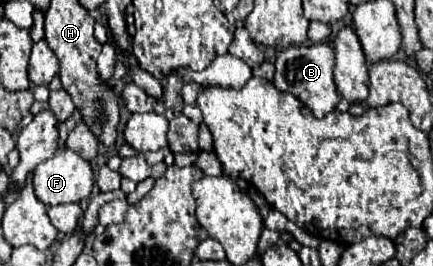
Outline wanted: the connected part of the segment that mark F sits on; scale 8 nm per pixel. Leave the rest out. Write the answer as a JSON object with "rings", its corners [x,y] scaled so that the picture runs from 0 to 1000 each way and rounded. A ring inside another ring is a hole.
{"rings":[[[145,556],[136,564],[118,602],[90,617],[76,639],[76,707],[90,759],[104,774],[122,767],[159,767],[159,759],[187,759],[210,737],[215,707],[215,639],[201,602],[192,602],[178,571]]]}

